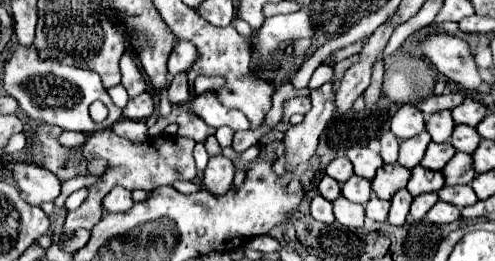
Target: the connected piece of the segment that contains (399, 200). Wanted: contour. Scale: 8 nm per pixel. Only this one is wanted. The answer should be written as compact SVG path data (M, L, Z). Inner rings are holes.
M402 188L394 194L394 198L390 202L392 202L392 208L390 208L390 214L388 214L388 222L394 224L394 226L402 226L406 222L408 210L410 210L412 196L406 188Z

